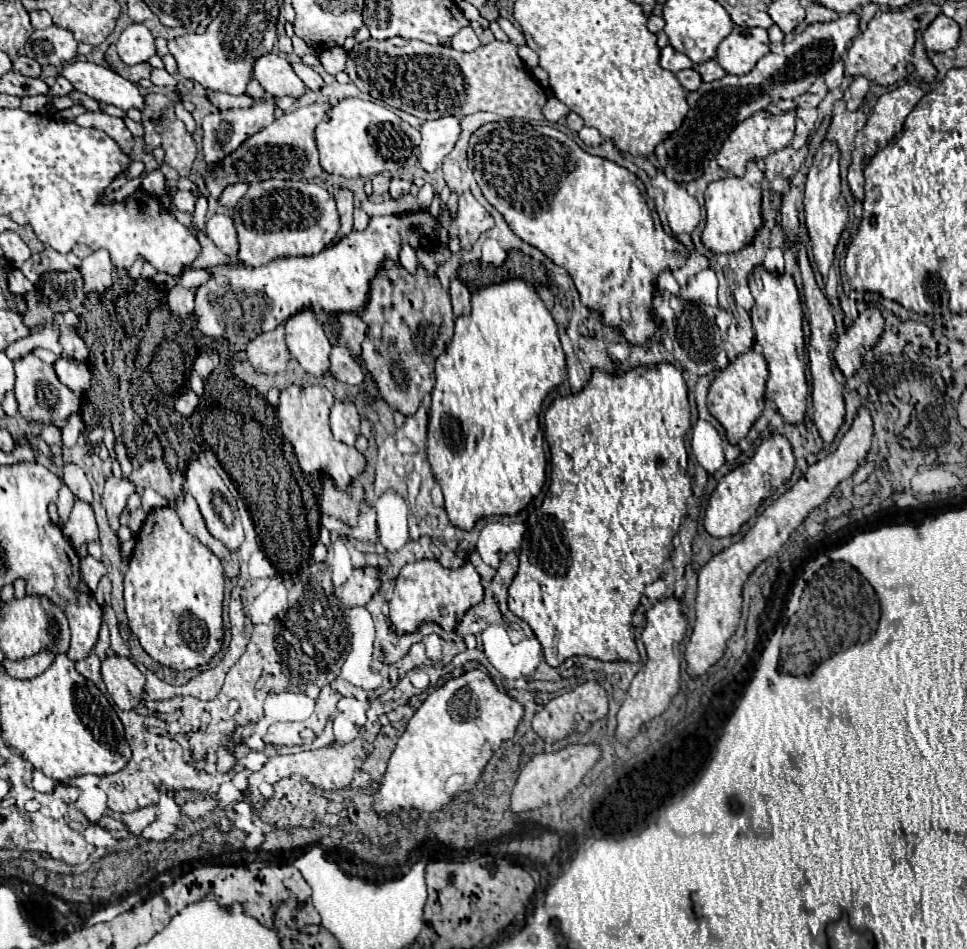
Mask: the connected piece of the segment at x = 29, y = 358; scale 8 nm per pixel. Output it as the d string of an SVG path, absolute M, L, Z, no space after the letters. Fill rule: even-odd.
M27 354L25 358L21 358L19 362L15 362L15 374L17 374L17 382L15 382L15 394L25 394L21 398L17 398L19 402L19 412L27 418L27 420L35 420L35 422L55 422L59 418L65 418L69 412L73 412L75 406L75 396L73 392L59 382L53 364L45 364L43 360L39 360L33 354Z

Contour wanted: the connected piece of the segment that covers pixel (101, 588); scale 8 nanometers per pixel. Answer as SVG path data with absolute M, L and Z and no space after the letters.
M101 576L99 586L97 586L97 590L95 590L95 600L97 600L101 606L105 606L105 604L109 602L109 598L111 598L111 582L109 582L107 576Z

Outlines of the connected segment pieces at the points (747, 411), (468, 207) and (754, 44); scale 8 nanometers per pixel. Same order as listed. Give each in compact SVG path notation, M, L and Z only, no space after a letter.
M747 350L733 362L729 362L729 366L723 368L719 376L711 382L707 394L707 408L723 424L731 444L737 444L741 438L745 438L755 420L761 416L765 406L765 380L767 362L763 354L757 350Z
M471 192L459 196L459 210L451 214L451 236L459 236L461 248L469 250L473 242L493 228L493 216L473 198Z
M733 26L731 34L717 48L717 62L727 74L749 74L755 64L769 54L769 38L763 28Z

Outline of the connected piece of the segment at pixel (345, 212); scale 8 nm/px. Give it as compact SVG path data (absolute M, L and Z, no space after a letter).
M339 188L335 192L335 198L337 198L339 216L341 216L341 228L335 236L335 240L339 240L339 238L351 234L351 230L353 230L353 192L347 188Z

